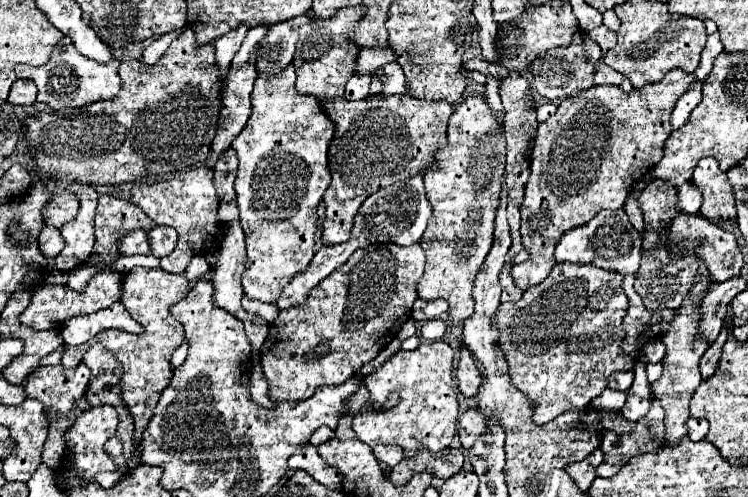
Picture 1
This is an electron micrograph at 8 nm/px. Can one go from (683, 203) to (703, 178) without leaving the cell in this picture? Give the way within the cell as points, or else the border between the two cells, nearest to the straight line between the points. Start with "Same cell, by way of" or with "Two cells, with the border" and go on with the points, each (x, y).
Two cells, with the border (691, 181), (700, 189), (700, 192), (702, 192), (703, 196), (702, 207), (700, 208), (699, 214)

